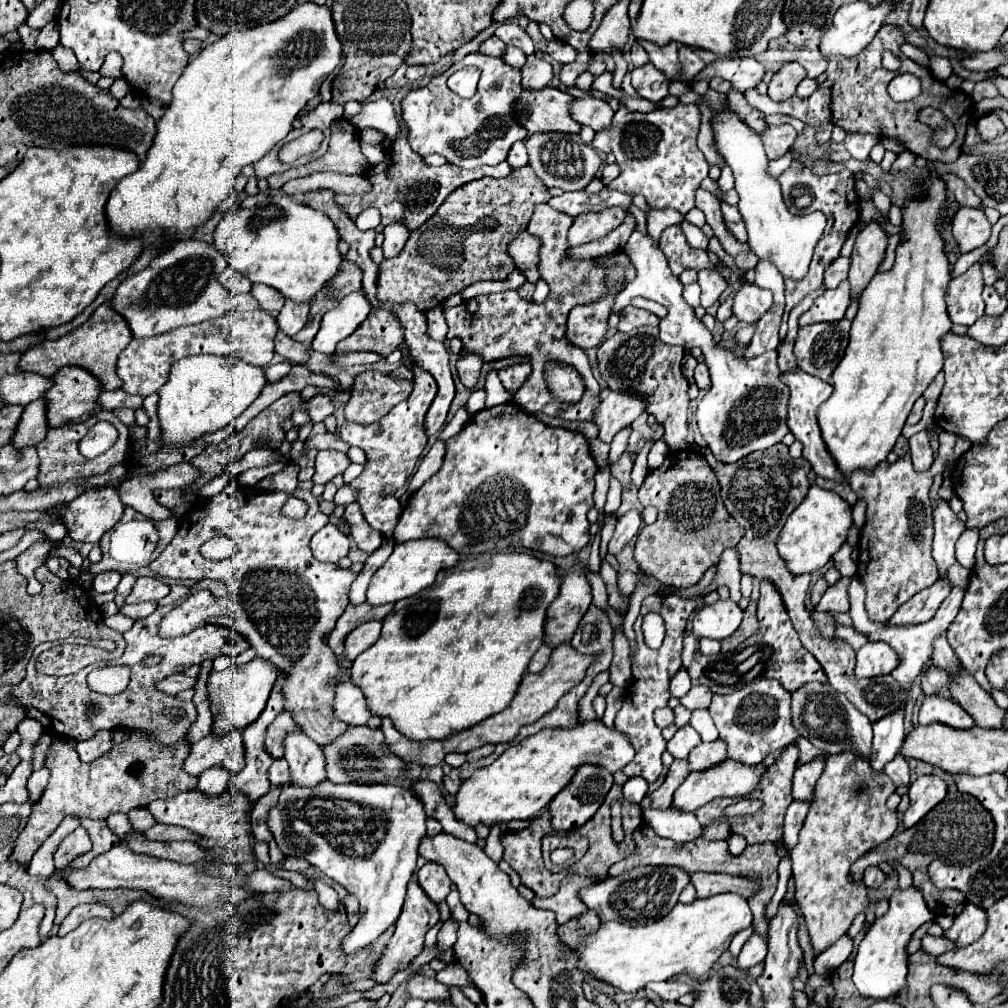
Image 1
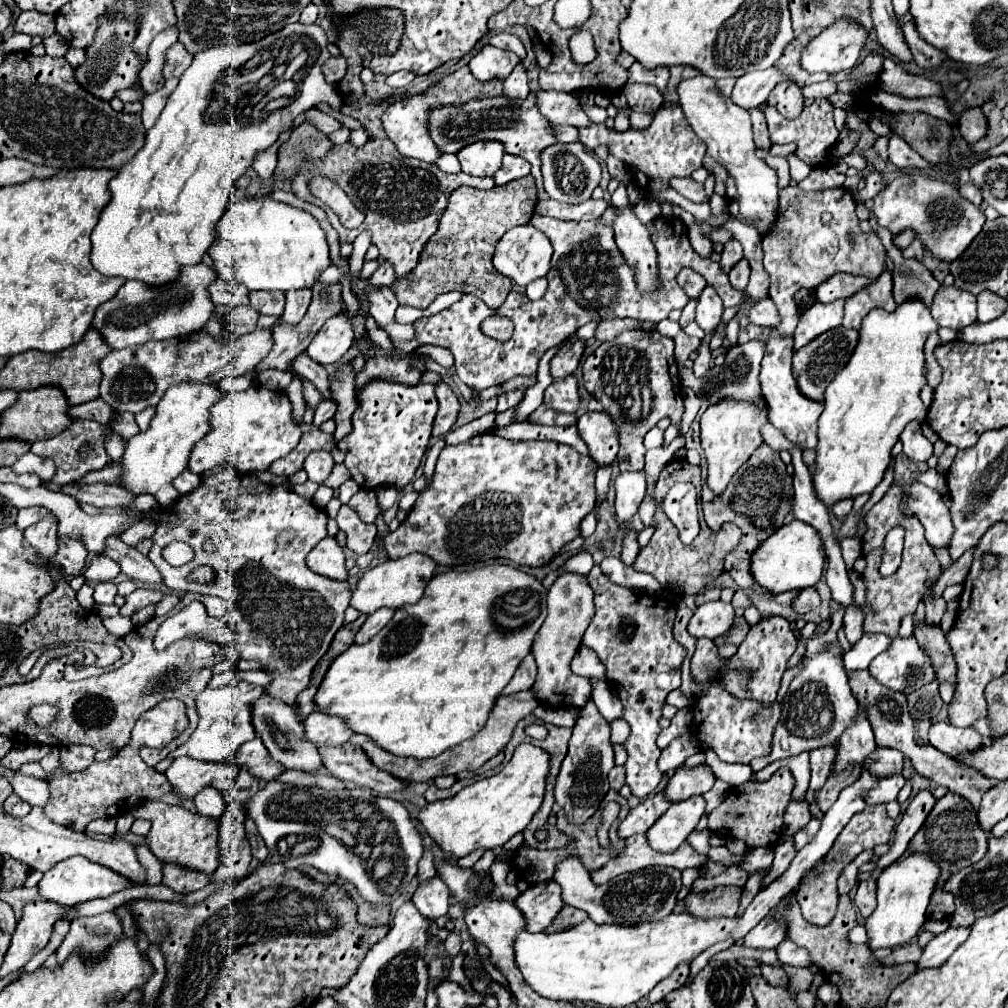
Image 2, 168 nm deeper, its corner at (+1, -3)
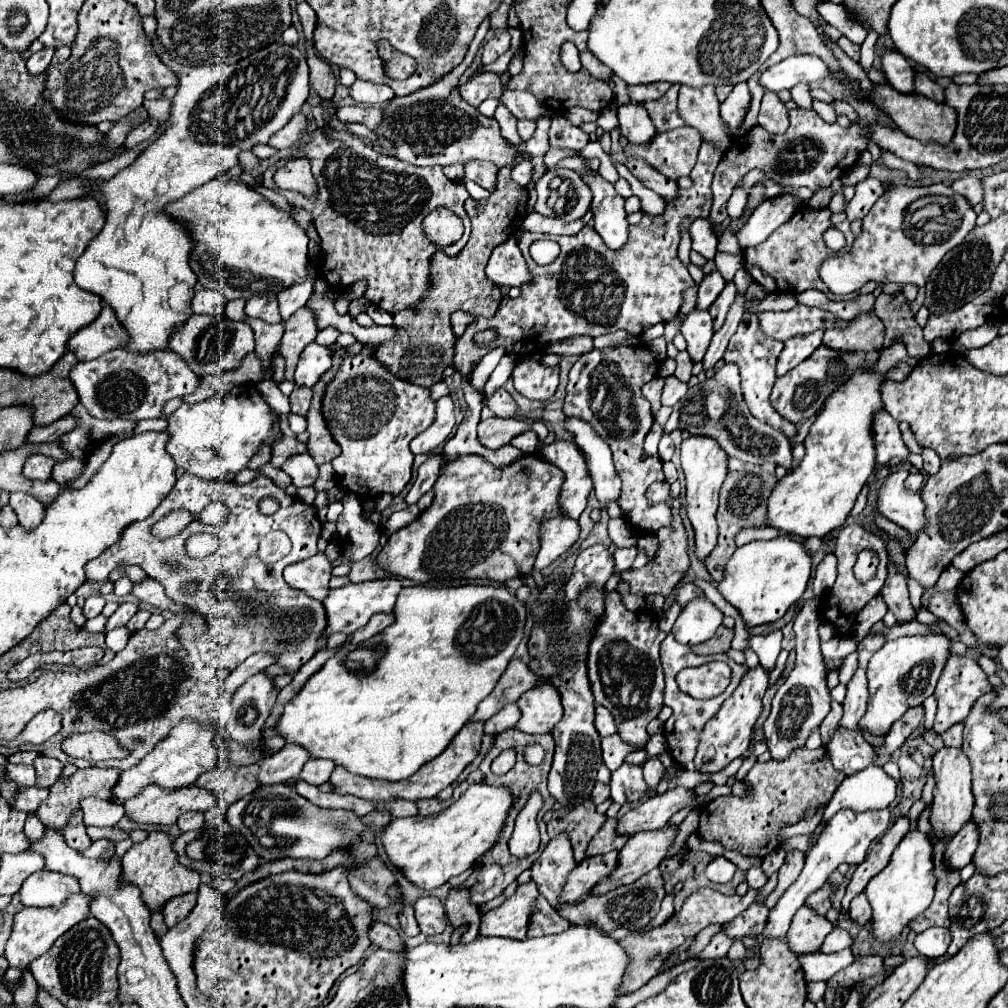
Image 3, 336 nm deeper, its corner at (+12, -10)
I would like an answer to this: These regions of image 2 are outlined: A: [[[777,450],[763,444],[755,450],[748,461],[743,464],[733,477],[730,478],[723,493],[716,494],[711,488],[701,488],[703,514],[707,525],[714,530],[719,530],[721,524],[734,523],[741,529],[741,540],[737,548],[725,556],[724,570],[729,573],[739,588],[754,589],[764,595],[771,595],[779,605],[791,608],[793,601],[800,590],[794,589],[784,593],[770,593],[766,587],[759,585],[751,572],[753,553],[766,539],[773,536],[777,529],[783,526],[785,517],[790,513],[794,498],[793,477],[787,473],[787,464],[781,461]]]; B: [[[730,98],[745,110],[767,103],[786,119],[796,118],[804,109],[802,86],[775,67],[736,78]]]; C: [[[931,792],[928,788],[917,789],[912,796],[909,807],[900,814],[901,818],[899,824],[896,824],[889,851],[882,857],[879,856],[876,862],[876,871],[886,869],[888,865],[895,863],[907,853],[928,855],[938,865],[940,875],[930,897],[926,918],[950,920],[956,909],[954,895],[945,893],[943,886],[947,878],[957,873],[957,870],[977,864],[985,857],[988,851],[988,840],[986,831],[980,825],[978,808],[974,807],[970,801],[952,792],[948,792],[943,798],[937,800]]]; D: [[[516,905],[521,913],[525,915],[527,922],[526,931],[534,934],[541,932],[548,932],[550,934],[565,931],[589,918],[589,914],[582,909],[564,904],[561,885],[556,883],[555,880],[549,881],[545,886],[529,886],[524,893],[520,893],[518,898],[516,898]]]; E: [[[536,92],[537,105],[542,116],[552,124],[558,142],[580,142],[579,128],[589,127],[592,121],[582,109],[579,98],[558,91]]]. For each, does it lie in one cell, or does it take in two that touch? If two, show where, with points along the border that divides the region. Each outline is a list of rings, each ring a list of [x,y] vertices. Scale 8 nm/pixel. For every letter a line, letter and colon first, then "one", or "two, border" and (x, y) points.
A: one
B: two, border (790, 79), (779, 82), (770, 91), (766, 102)
C: two, border (937, 800), (908, 842), (907, 852)
D: two, border (564, 904), (555, 918), (546, 931)
E: two, border (552, 125), (571, 124), (578, 128)

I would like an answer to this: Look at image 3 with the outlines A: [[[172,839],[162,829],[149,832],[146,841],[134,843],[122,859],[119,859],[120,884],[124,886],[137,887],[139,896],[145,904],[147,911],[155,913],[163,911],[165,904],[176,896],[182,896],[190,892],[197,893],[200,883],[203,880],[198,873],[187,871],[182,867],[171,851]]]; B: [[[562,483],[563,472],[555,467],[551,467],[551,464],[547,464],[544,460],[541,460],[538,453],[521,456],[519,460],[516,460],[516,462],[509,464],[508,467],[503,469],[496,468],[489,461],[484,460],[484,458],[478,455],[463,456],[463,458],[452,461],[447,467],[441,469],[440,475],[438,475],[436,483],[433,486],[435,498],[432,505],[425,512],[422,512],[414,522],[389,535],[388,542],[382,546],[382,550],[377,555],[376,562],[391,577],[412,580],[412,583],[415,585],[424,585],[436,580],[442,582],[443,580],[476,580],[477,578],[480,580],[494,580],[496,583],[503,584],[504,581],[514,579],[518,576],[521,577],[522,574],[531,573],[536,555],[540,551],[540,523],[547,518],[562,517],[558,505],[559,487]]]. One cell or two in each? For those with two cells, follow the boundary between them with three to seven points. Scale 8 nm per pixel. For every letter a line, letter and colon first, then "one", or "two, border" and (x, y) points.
A: one
B: one

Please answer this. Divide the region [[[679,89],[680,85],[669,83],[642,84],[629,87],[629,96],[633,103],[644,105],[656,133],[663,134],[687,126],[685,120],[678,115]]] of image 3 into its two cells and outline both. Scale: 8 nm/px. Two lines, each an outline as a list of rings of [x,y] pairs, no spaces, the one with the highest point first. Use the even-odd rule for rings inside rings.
[[[653,83],[642,84],[637,87],[629,87],[629,96],[633,103],[641,104],[651,101],[662,99],[662,96],[669,92],[672,84],[669,83]]]
[[[673,84],[669,92],[662,96],[662,99],[651,100],[643,104],[658,134],[687,126],[685,120],[678,115],[677,96],[679,89],[680,85]]]

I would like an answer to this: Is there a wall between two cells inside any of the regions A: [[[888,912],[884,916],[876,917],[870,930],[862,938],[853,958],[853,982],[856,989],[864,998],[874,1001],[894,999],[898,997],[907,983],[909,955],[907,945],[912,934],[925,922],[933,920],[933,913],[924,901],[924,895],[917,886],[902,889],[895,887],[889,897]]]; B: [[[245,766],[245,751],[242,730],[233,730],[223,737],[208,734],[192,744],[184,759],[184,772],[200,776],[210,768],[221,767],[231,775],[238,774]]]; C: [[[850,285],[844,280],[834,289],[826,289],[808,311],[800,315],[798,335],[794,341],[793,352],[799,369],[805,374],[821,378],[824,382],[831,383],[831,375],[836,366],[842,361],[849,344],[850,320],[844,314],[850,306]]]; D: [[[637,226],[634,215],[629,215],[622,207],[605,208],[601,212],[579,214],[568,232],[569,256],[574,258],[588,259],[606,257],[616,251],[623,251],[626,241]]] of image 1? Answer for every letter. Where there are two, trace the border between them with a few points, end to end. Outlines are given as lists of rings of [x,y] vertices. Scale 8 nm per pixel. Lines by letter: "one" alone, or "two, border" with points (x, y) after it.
A: one
B: one
C: two, border (843, 319), (809, 323), (801, 327)
D: two, border (628, 214), (616, 227), (605, 235), (571, 247)

